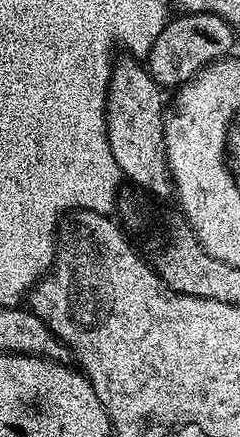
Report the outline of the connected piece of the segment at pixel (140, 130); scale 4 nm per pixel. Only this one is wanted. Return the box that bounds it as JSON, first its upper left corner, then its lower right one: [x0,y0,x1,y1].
[106,58,172,195]

